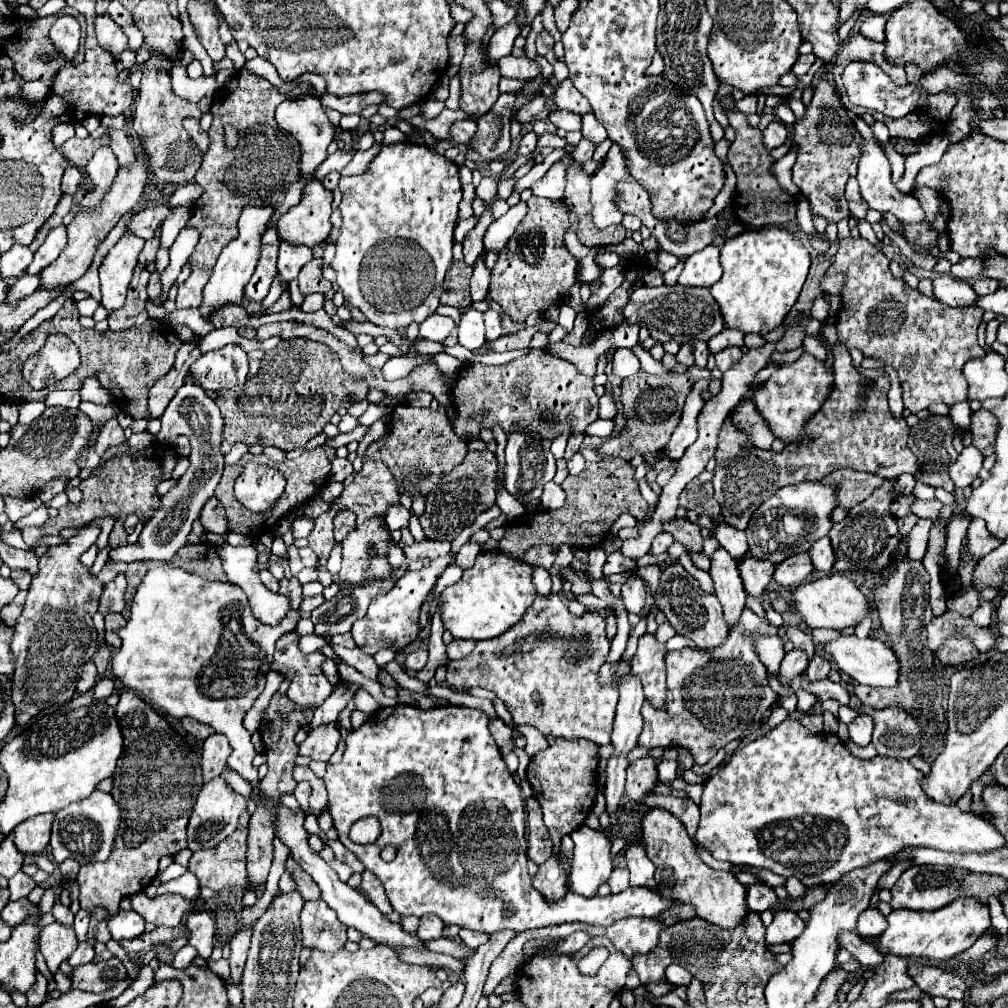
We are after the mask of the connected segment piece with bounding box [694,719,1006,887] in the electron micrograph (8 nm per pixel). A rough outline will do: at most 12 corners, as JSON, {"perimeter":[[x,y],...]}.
{"perimeter":[[786,719],[704,785],[694,843],[806,887],[1006,847],[908,759]]}

